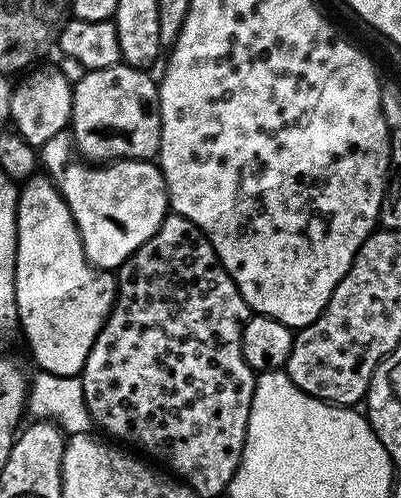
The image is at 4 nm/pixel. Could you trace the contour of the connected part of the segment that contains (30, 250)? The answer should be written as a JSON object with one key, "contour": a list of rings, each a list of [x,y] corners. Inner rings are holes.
{"contour":[[[35,174],[21,185],[18,193],[18,245],[16,246],[16,306],[18,307],[18,323],[20,332],[26,335],[26,344],[34,355],[37,367],[44,372],[51,372],[54,376],[78,376],[81,373],[84,362],[100,334],[100,330],[106,325],[106,319],[110,317],[110,307],[114,304],[116,295],[116,276],[113,271],[99,270],[88,262],[84,254],[84,246],[80,242],[80,230],[72,218],[72,210],[68,210],[68,202],[64,202],[62,191],[59,190],[45,174]]]}

